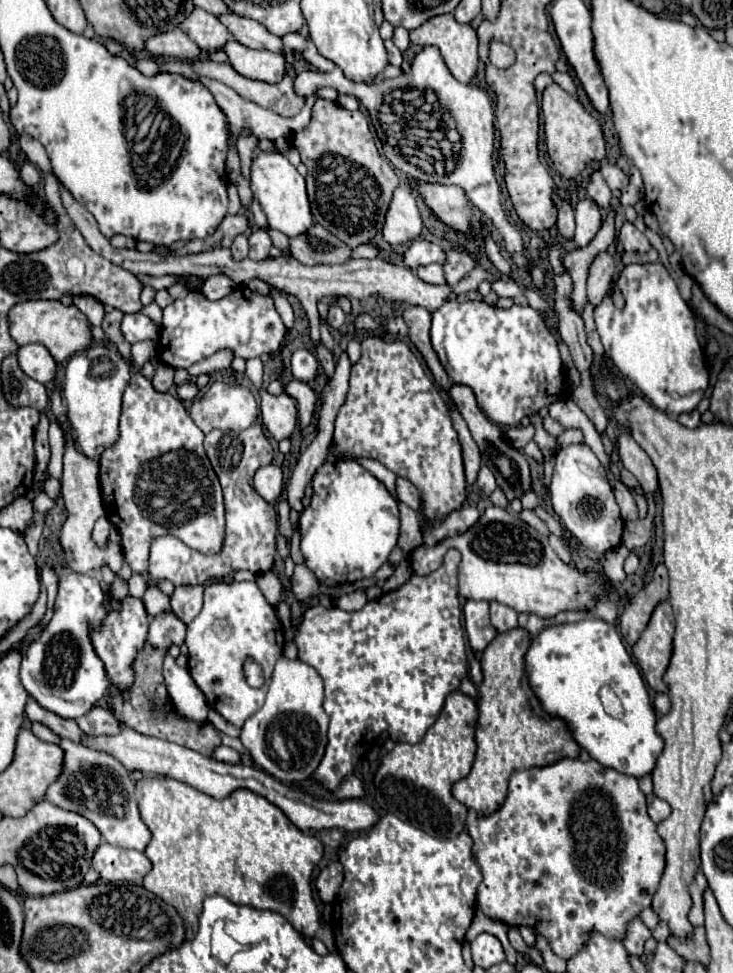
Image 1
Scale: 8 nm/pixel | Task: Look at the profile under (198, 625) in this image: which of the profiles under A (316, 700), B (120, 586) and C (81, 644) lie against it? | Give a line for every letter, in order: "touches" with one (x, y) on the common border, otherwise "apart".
A: touches (266, 692)
B: apart
C: apart

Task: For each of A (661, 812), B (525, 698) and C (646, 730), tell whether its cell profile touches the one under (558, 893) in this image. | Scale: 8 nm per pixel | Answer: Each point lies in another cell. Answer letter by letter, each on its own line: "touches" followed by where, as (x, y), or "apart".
A: touches (649, 815)
B: touches (508, 783)
C: touches (613, 768)

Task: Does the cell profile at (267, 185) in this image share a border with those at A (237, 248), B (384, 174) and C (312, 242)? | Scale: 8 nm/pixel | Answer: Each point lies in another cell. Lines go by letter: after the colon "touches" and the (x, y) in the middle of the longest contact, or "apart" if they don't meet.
A: apart
B: touches (308, 201)
C: touches (302, 232)

